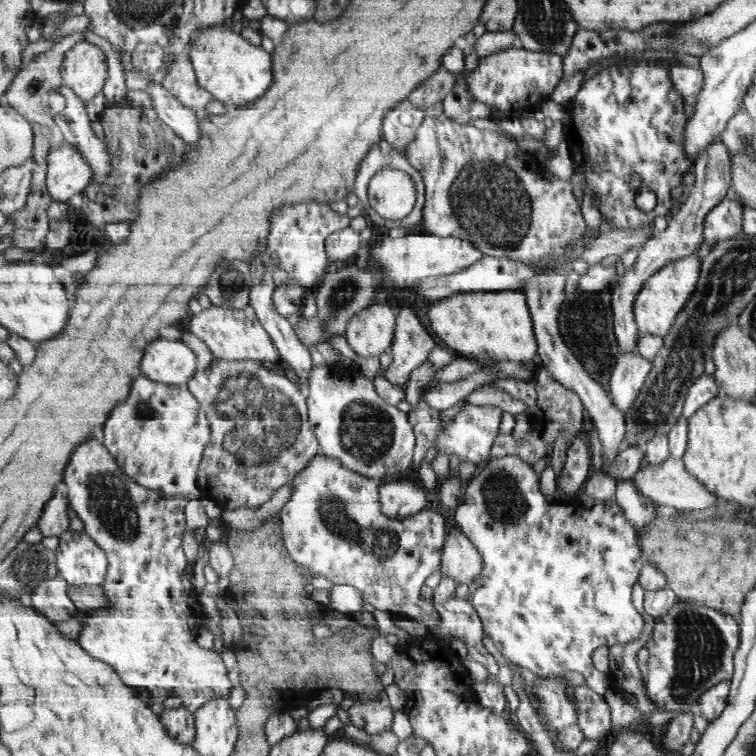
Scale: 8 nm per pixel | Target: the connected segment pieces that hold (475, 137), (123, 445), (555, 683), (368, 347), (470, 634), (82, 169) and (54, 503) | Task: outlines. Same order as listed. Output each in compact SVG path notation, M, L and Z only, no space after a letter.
M437 112L425 116L423 124L417 130L415 140L407 146L402 157L421 173L426 186L422 231L440 237L470 240L486 256L506 257L538 268L540 275L528 280L522 292L528 298L528 306L533 316L541 365L553 374L555 380L567 389L573 390L581 398L589 422L593 422L597 428L606 463L615 462L621 450L624 450L625 435L628 435L625 415L614 404L604 386L595 378L591 378L583 362L579 362L580 358L575 356L573 350L565 344L559 330L561 306L567 300L567 292L565 292L567 276L572 271L564 257L569 252L569 248L588 232L588 222L582 212L582 202L579 204L573 196L573 184L569 180L555 178L553 173L546 170L543 161L537 159L537 154L520 150L517 142L507 138L507 135L459 124L446 118L443 113Z
M141 374L134 383L131 395L125 404L113 408L109 422L105 424L105 446L109 449L117 464L121 465L125 475L131 476L137 484L161 491L168 496L181 496L202 499L202 490L198 484L198 472L204 458L205 449L212 442L212 424L208 412L186 387L162 384L150 380Z
M547 676L537 681L535 692L541 700L543 721L549 728L561 733L563 729L578 723L577 705L572 698L572 688L563 678Z
M373 304L349 322L345 337L357 356L377 357L389 352L396 339L398 314L393 306Z
M449 598L444 602L437 602L436 608L441 612L441 626L436 634L440 638L457 636L465 640L469 646L467 656L480 662L491 674L499 674L499 664L487 648L483 646L484 626L480 614L472 602L463 599Z
M66 141L50 152L47 164L46 184L53 202L69 202L75 194L84 193L92 184L92 168L85 155Z
M60 487L56 495L48 501L38 522L38 528L43 537L60 538L69 529L71 526L69 524L69 512L67 512L69 505L70 500L67 491L64 487Z

